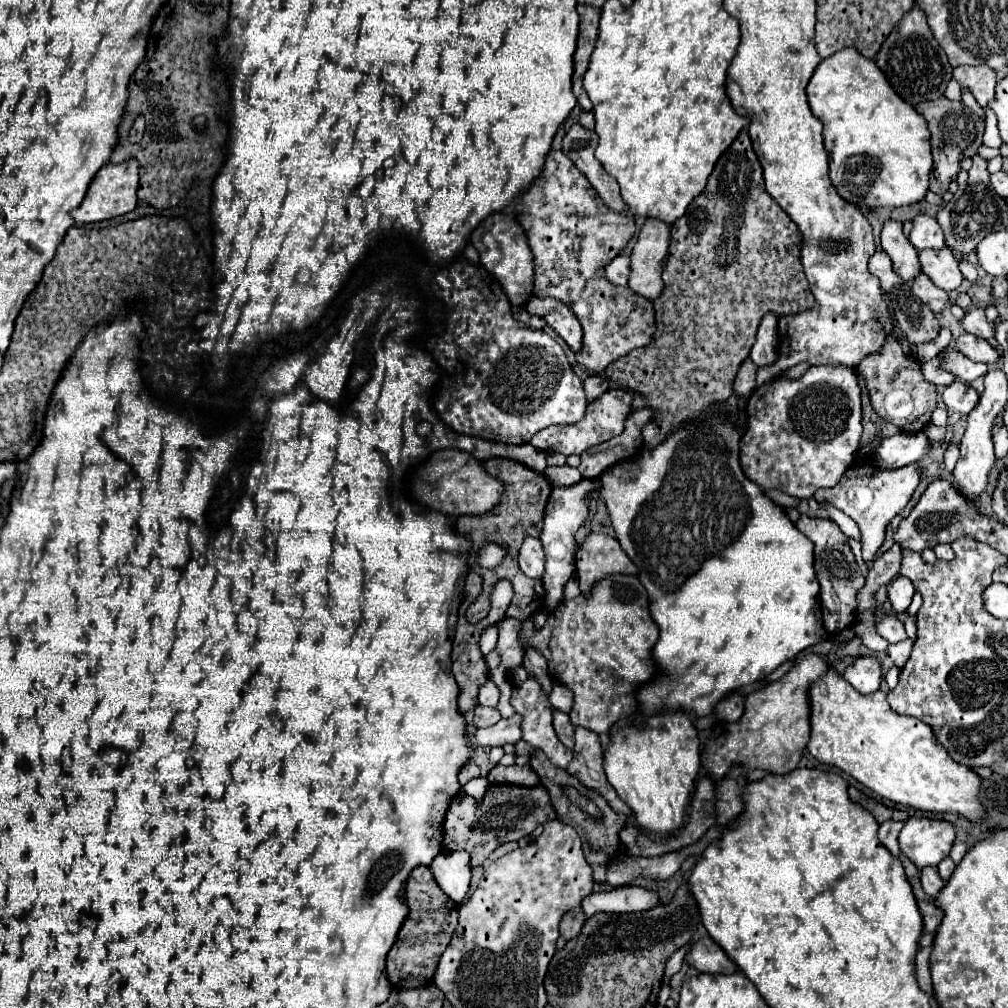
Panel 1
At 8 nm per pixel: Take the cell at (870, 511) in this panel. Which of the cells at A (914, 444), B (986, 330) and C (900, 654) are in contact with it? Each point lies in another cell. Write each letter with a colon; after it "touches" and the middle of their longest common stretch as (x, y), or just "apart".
A: touches (891, 469)
B: apart
C: apart

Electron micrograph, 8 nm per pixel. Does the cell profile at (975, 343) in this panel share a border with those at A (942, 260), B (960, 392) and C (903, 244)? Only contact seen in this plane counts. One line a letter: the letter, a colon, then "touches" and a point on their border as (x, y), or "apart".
A: apart
B: apart
C: apart

